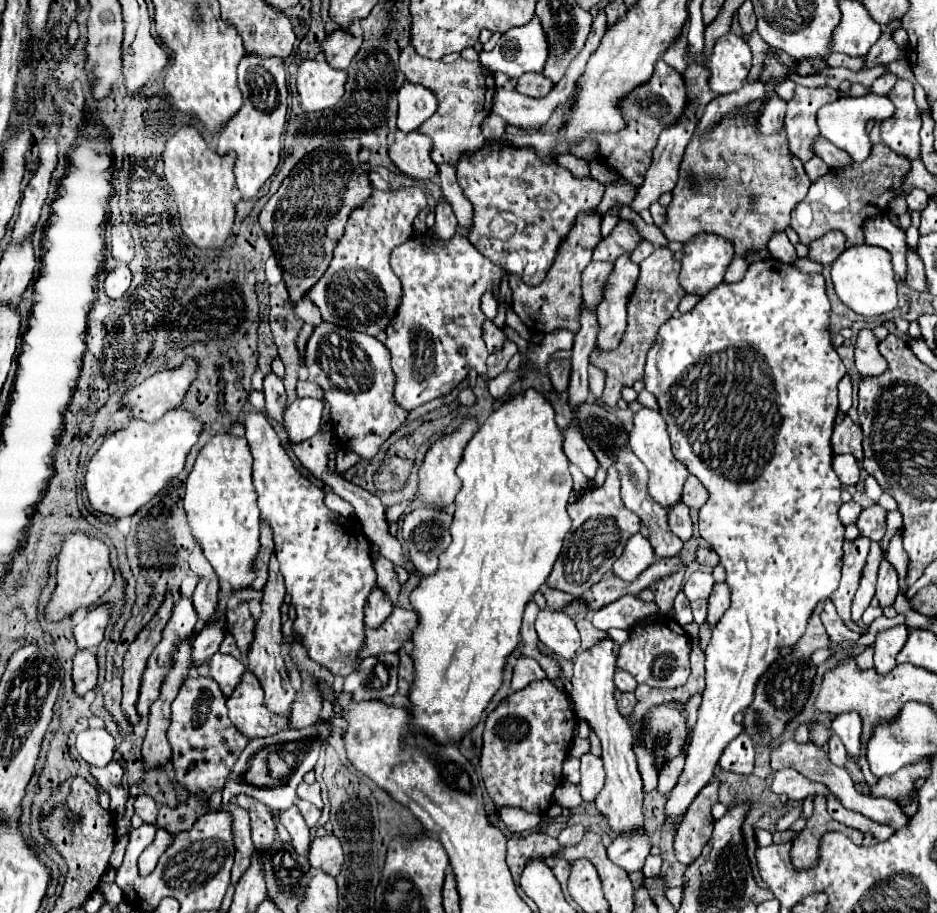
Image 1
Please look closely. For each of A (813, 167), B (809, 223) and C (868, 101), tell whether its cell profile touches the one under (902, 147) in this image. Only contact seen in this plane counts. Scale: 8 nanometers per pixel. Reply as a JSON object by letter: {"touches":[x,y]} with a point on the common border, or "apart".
{"A":"apart","B":{"touches":[895,152]},"C":{"touches":[892,106]}}

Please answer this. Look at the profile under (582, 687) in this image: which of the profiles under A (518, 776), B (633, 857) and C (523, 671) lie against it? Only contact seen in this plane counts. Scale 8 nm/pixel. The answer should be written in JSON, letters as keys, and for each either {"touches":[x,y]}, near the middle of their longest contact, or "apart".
{"A":{"touches":[569,707]},"B":{"touches":[628,831]},"C":"apart"}

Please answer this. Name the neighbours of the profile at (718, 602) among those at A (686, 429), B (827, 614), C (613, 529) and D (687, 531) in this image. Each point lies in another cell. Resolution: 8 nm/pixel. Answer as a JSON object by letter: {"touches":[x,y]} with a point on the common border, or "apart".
{"A":{"touches":[728,607]},"B":"apart","C":"apart","D":"apart"}

